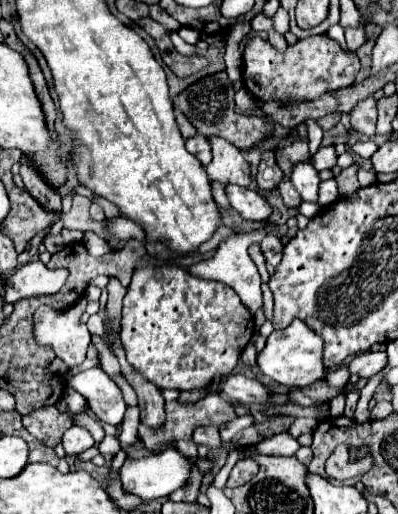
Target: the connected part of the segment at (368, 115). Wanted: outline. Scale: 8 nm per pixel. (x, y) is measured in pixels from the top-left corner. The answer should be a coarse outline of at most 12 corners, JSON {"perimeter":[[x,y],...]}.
{"perimeter":[[360,100],[350,110],[350,126],[376,134],[376,100]]}

